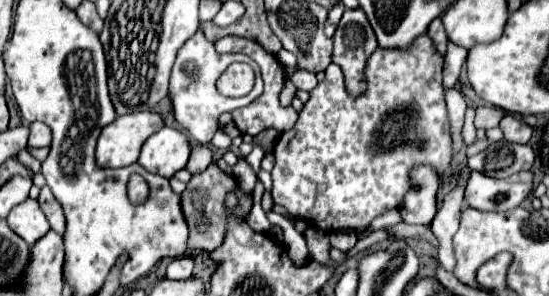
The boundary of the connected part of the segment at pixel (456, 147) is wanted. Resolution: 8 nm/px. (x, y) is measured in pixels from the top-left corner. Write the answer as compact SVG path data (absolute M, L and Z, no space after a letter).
M445 89L445 103L451 119L451 137L453 137L453 151L459 153L463 149L463 139L461 139L461 127L463 127L463 117L467 109L467 99L455 89Z

